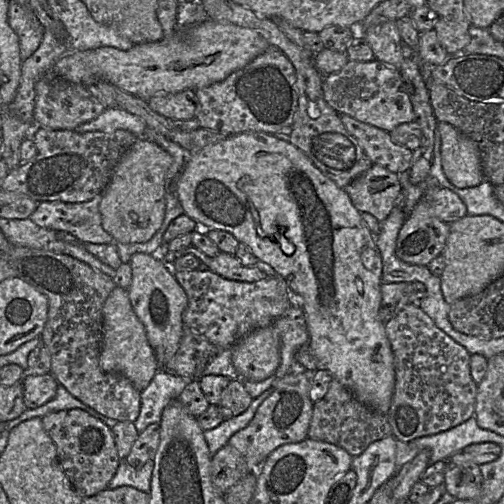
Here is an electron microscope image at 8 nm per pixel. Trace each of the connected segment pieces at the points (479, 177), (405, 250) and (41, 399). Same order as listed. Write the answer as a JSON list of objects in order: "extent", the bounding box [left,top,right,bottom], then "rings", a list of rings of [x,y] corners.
[{"extent":[439,122,484,188],"rings":[[[439,122],[441,165],[457,188],[478,186],[484,178],[478,144],[448,123]]]},{"extent":[395,199,449,266],"rings":[[[421,199],[399,231],[395,253],[404,262],[427,266],[441,255],[448,234],[449,224],[434,216],[425,199]]]},{"extent":[22,373,57,409],"rings":[[[51,373],[25,374],[22,381],[24,403],[28,409],[37,408],[50,401],[57,392],[57,380]]]}]

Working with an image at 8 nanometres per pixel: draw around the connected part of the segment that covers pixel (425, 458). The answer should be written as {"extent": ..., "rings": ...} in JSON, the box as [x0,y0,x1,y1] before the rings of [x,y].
{"extent":[386,450,430,499],"rings":[[[422,450],[411,461],[398,468],[395,475],[386,482],[395,498],[408,499],[413,485],[420,481],[421,475],[430,464],[429,459],[429,450]]]}

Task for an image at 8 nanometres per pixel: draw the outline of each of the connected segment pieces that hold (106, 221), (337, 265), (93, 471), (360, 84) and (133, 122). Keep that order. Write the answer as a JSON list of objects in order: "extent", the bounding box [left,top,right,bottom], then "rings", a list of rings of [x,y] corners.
[{"extent":[99,139,172,243],"rings":[[[138,139],[120,158],[99,204],[102,227],[116,242],[144,243],[162,225],[165,216],[165,177],[172,156],[156,143]]]},{"extent":[177,132,395,415],"rings":[[[243,132],[223,138],[198,151],[189,152],[187,162],[180,174],[177,194],[184,213],[195,220],[202,229],[222,230],[231,233],[239,243],[246,244],[263,263],[268,275],[277,275],[286,280],[292,294],[299,299],[304,311],[309,335],[309,348],[318,361],[318,369],[328,371],[333,379],[344,385],[354,397],[369,408],[387,415],[395,388],[394,355],[379,317],[381,307],[382,257],[375,236],[366,226],[361,213],[354,207],[347,192],[326,177],[312,161],[296,146],[264,132]]]},{"extent":[42,408,120,498],"rings":[[[77,408],[46,414],[42,417],[42,423],[56,446],[60,466],[74,490],[81,497],[86,498],[106,489],[120,462],[109,426]]]},{"extent":[322,59,415,132],"rings":[[[377,59],[370,62],[349,60],[340,71],[324,76],[322,90],[325,101],[338,114],[346,114],[387,132],[415,120],[399,69]]]},{"extent":[75,107,146,138],"rings":[[[111,107],[106,108],[97,118],[79,125],[75,131],[79,133],[88,131],[109,133],[123,129],[132,132],[139,138],[142,137],[146,127],[146,123],[139,116],[118,107]]]}]

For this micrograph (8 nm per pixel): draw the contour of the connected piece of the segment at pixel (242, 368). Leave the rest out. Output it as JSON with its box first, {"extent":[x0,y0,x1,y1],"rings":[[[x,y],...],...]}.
{"extent":[232,324,280,382],"rings":[[[272,324],[250,332],[234,344],[232,363],[241,379],[261,382],[275,374],[280,350],[280,335]]]}

